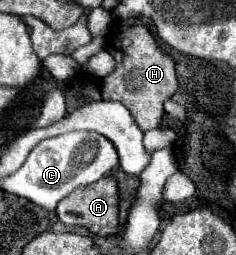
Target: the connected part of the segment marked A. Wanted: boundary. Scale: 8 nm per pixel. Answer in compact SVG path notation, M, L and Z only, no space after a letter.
M103 177L89 187L73 191L57 207L65 225L85 227L95 235L109 237L119 231L119 191L113 177Z

